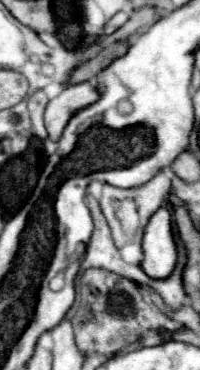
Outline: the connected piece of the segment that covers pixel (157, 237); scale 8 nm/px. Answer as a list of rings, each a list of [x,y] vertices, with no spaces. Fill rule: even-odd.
[[[160,209],[152,215],[144,241],[144,263],[142,269],[152,279],[166,279],[172,275],[176,263],[178,263],[178,249],[172,235],[172,221],[168,209]]]

